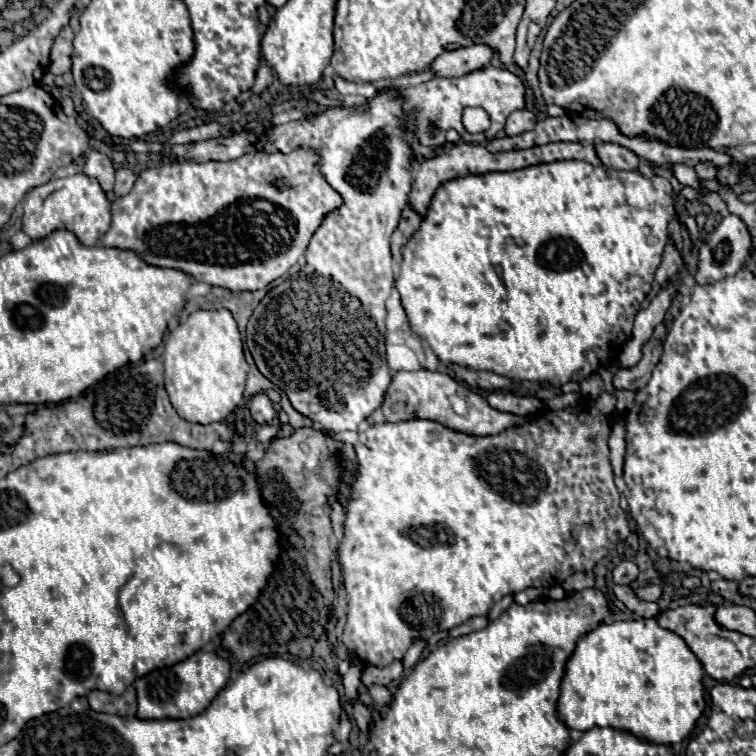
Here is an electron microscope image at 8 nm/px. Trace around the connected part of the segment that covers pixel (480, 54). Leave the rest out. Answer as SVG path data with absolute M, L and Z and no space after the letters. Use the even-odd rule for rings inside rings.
M477 44L477 46L469 46L469 48L457 48L457 50L447 50L443 52L443 56L437 56L429 70L435 76L443 76L443 78L457 78L463 74L469 74L473 70L483 68L485 64L489 64L489 60L495 56L495 52L485 46L485 44Z

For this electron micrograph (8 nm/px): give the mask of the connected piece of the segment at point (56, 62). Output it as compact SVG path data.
M67 26L59 36L55 38L55 44L51 48L51 64L49 72L51 74L65 74L71 70L71 52L73 52L73 30Z

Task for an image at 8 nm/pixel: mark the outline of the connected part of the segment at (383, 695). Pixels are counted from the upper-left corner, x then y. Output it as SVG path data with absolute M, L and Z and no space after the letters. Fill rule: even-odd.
M373 684L373 686L369 686L369 692L371 692L371 698L373 698L381 708L389 706L389 702L391 702L391 690L389 690L387 686Z

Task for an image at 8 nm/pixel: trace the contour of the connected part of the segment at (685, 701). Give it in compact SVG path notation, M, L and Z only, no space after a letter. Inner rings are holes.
M655 618L615 620L611 624L603 622L595 630L583 634L575 644L573 654L567 658L565 674L561 678L561 696L557 700L557 714L567 728L579 732L587 732L593 726L609 726L629 732L645 742L677 744L693 732L695 722L705 710L701 676L703 666L687 648L683 638L661 628Z

